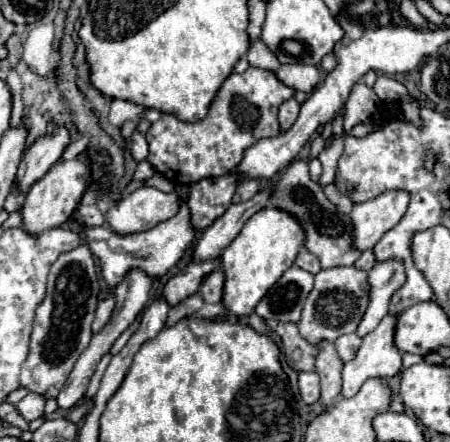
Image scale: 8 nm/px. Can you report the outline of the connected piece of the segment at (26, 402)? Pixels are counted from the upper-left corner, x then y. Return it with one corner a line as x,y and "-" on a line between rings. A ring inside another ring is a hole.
27,393
19,403
17,403
17,411
19,415
29,423
33,419
43,417
43,407
45,407
45,399
41,395
31,395

